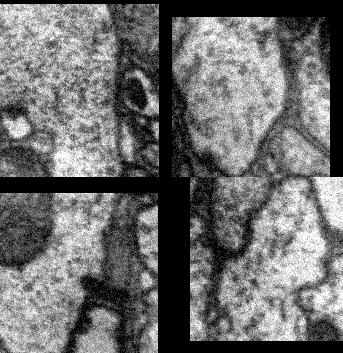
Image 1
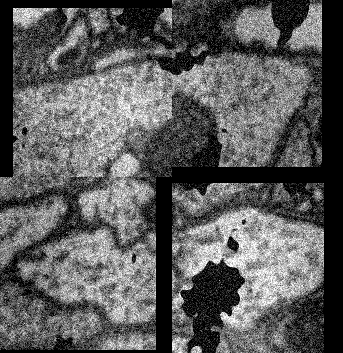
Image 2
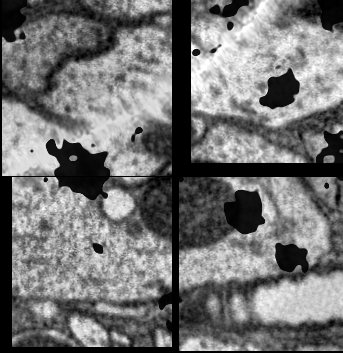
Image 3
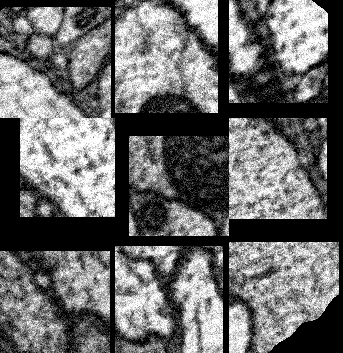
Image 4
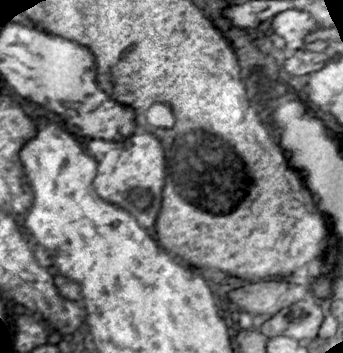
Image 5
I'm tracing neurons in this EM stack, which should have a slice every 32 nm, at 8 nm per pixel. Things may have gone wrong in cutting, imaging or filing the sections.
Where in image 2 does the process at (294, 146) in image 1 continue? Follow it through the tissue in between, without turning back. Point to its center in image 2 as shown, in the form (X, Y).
(295, 160)

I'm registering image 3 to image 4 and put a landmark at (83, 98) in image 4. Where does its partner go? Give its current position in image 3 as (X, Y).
(294, 136)

